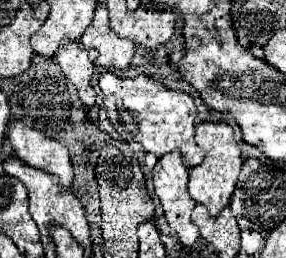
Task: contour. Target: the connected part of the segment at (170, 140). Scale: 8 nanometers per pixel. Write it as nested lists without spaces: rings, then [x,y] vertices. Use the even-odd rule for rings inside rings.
[[[105,70],[99,78],[99,88],[105,96],[105,108],[111,124],[117,128],[121,136],[133,136],[135,140],[141,142],[145,152],[153,152],[155,156],[163,156],[173,150],[181,150],[183,154],[189,154],[195,148],[195,156],[201,152],[195,146],[195,100],[183,92],[183,90],[173,90],[161,84],[159,80],[139,74],[135,78],[121,78],[109,70]],[[115,102],[121,104],[121,112],[109,112],[109,106]]]

